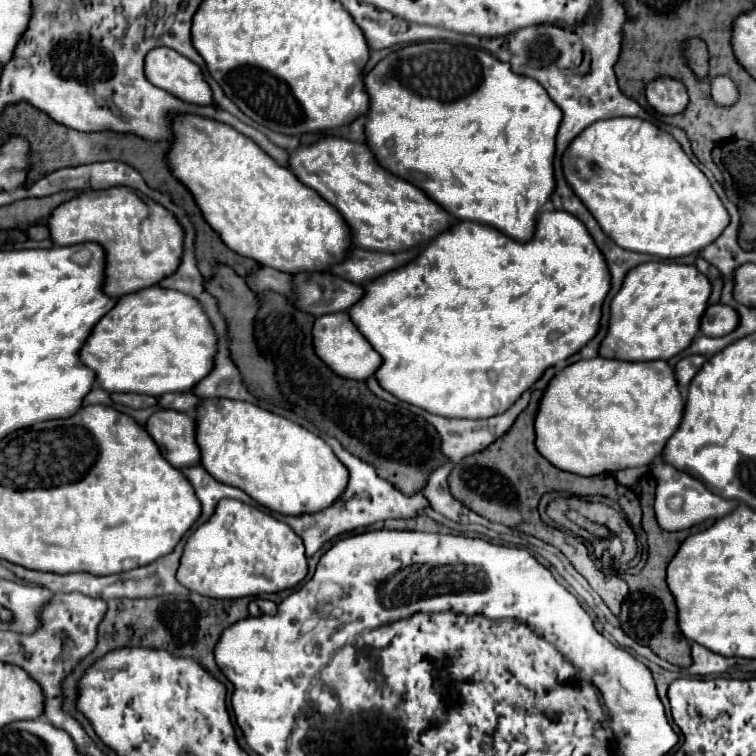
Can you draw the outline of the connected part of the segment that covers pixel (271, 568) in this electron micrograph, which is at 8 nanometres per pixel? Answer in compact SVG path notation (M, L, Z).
M222 499L214 515L186 541L178 581L206 597L234 599L276 593L298 585L308 573L304 543L284 521L238 499Z

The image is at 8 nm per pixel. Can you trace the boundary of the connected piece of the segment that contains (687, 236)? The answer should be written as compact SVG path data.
M616 117L592 123L564 151L562 171L576 197L584 201L586 209L598 221L600 229L604 229L604 233L608 233L616 245L630 251L658 257L682 257L698 253L728 225L728 213L706 175L690 161L670 133L644 119Z

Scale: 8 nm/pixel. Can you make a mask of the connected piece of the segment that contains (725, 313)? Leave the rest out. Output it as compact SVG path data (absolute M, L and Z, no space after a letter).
M722 303L708 305L704 317L700 319L700 333L708 337L720 337L736 329L736 325L738 325L738 313L732 307L726 307Z

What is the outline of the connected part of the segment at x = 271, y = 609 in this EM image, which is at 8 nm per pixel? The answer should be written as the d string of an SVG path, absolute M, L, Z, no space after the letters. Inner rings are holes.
M252 599L250 601L250 615L274 615L276 613L276 605L268 599Z

